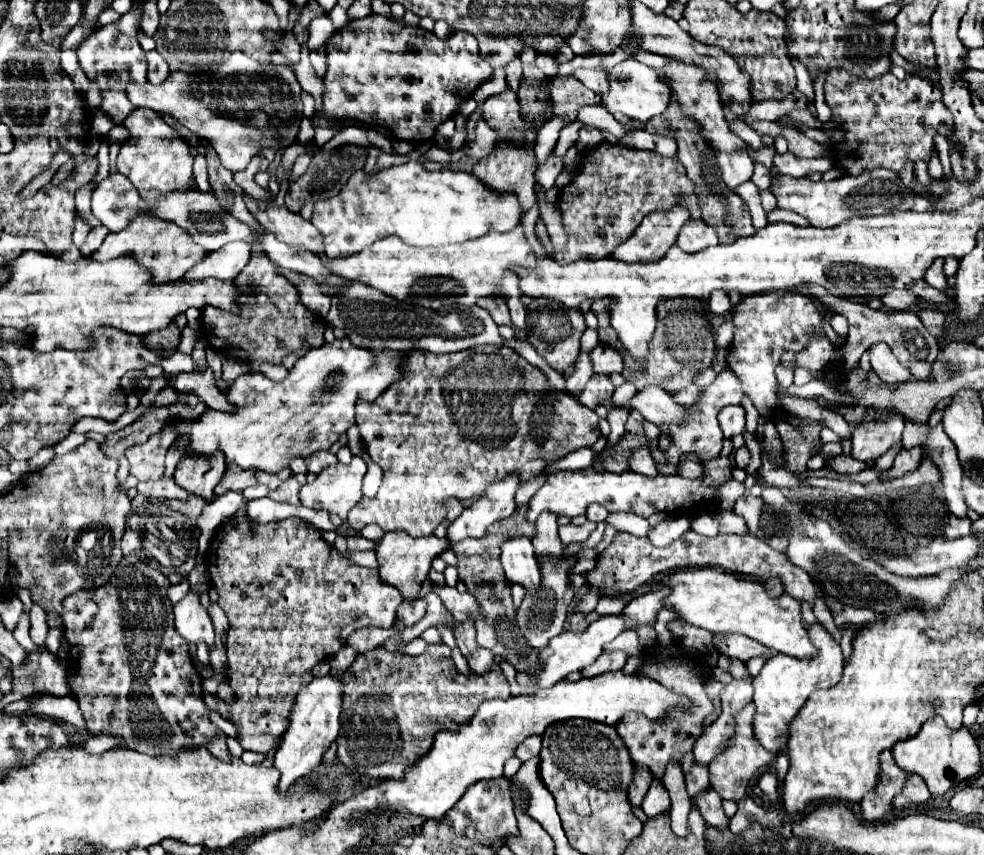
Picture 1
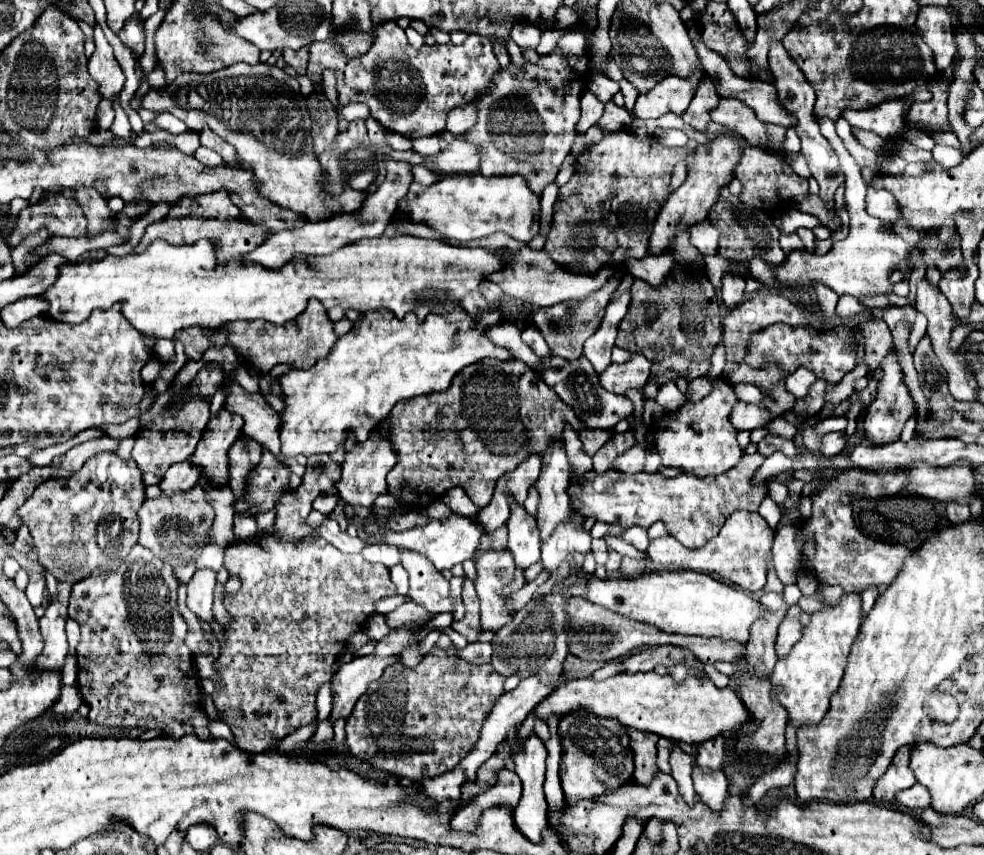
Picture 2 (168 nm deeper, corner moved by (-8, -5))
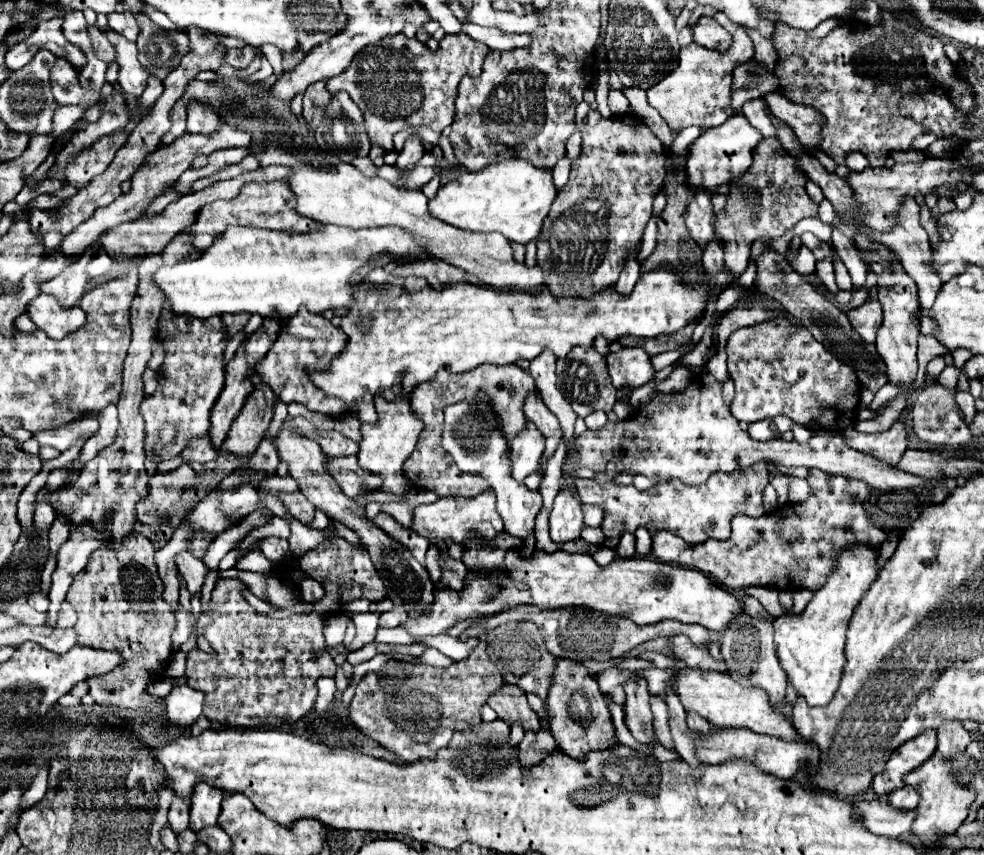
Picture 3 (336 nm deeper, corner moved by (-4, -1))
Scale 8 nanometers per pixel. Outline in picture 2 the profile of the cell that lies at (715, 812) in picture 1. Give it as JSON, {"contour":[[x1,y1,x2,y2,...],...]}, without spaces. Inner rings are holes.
{"contour":[[700,768,692,770,692,780,694,780,694,788,696,794,700,796,700,800,714,812,720,812,724,808,724,800,726,800,726,788,728,782,724,780,724,772,700,772]]}

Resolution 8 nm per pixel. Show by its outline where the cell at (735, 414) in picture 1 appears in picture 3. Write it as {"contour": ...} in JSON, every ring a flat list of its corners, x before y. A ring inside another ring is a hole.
{"contour":[[768,320,756,326,740,328,732,332,726,342,728,372,736,384,736,396,730,412,736,420,758,422,776,414,792,418,806,428,836,430,844,442,864,454,870,454,888,464,898,464,908,448,908,434,902,422,894,422,888,434,860,434,852,430,860,382,852,366,842,364,824,344,804,330,786,320]]}

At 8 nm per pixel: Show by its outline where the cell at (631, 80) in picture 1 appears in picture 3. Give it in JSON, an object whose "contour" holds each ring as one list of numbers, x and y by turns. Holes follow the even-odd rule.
{"contour":[[738,28,734,32,734,42,726,50,704,48,692,42,690,46,682,48,678,68,672,70,658,84,648,88,648,102,660,112,664,122,674,130,682,130,686,126,700,126,700,128,718,126,734,114,730,108,732,72,738,64,752,60,752,56,754,44,744,28]]}

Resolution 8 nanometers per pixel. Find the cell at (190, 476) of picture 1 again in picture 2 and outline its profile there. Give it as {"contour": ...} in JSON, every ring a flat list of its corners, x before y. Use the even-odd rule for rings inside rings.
{"contour":[[222,408,220,414,208,422,196,452,190,456,190,462,198,466,214,488,228,484,228,450,240,438,242,424,240,416,232,416,232,412,224,412]]}

